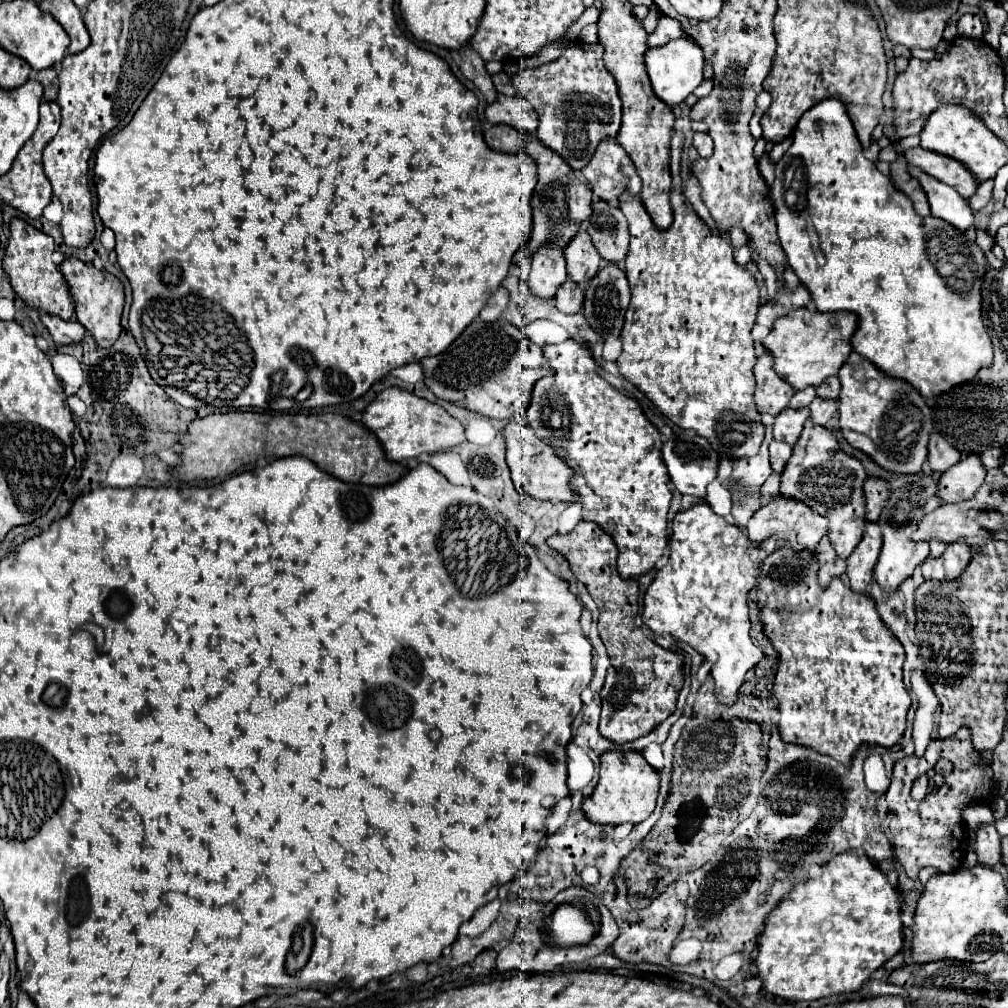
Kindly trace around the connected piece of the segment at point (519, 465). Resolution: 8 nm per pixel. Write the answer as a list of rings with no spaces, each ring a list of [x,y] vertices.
[[[516,421],[508,423],[504,427],[504,437],[506,437],[506,461],[512,469],[512,479],[518,489],[528,493],[534,499],[546,499],[546,501],[578,501],[578,493],[574,493],[570,481],[574,477],[574,469],[562,461],[550,445],[540,441],[528,425],[518,425]]]

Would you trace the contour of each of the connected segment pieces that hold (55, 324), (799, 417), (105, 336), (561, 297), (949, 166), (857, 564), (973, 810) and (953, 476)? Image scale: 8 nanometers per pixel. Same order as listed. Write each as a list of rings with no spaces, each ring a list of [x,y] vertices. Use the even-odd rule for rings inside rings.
[[[40,313],[40,319],[48,327],[56,345],[70,345],[70,343],[82,341],[84,337],[84,327],[78,321],[62,321],[48,313]]]
[[[790,407],[778,413],[774,423],[774,439],[794,445],[802,433],[802,427],[808,415],[810,415],[810,409],[790,409]]]
[[[66,257],[60,265],[62,275],[66,277],[76,309],[78,321],[92,333],[100,347],[110,347],[120,335],[120,317],[124,309],[124,285],[118,277],[108,271],[98,271],[94,265],[88,265],[76,257]]]
[[[564,281],[562,289],[558,289],[558,293],[556,293],[556,305],[560,307],[560,311],[566,311],[566,313],[580,311],[582,299],[584,299],[584,291],[574,281]]]
[[[922,147],[908,149],[904,157],[908,159],[910,167],[918,167],[926,175],[954,187],[964,199],[970,199],[980,187],[980,181],[974,177],[974,173],[970,173],[970,169],[966,169],[960,161],[954,161],[952,157],[926,151]]]
[[[866,521],[862,541],[856,545],[854,553],[846,559],[846,575],[854,591],[866,591],[866,585],[872,581],[872,569],[876,565],[878,553],[882,547],[882,533],[878,523]]]
[[[978,803],[978,805],[970,805],[964,811],[964,821],[968,823],[968,829],[976,833],[980,829],[980,825],[992,823],[994,815],[992,815],[992,809],[986,803]]]
[[[966,453],[960,457],[958,465],[952,465],[942,473],[938,481],[938,497],[944,503],[956,503],[970,499],[986,477],[986,469],[978,453]]]

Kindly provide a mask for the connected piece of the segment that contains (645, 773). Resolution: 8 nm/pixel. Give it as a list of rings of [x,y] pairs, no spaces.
[[[606,751],[600,755],[600,781],[594,793],[584,801],[582,811],[590,821],[596,823],[640,823],[648,819],[656,807],[656,797],[660,791],[660,773],[648,765],[640,751]]]

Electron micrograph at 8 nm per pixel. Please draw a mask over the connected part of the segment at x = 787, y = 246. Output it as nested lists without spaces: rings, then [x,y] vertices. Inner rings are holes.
[[[830,97],[830,99],[820,101],[818,105],[810,107],[800,117],[792,137],[794,137],[794,141],[792,141],[790,149],[776,163],[776,169],[774,169],[776,179],[774,179],[770,195],[772,195],[774,209],[776,209],[780,247],[784,249],[792,271],[798,275],[798,279],[810,291],[810,295],[816,303],[816,309],[822,313],[828,313],[828,311],[856,313],[858,315],[858,331],[852,337],[854,351],[860,353],[862,357],[870,359],[884,373],[890,373],[890,377],[900,377],[900,379],[912,383],[924,397],[934,397],[934,395],[940,395],[956,385],[972,381],[980,367],[992,363],[992,343],[990,343],[990,337],[988,337],[986,327],[980,317],[980,285],[982,285],[982,275],[986,269],[986,259],[984,259],[982,249],[976,243],[968,241],[966,235],[962,231],[954,229],[950,223],[936,219],[932,215],[930,215],[930,219],[922,219],[922,217],[918,217],[918,213],[914,213],[910,199],[902,197],[902,193],[898,193],[898,189],[894,189],[894,185],[890,185],[890,175],[880,173],[876,169],[876,165],[864,157],[864,149],[854,133],[852,121],[850,121],[842,101]]]

